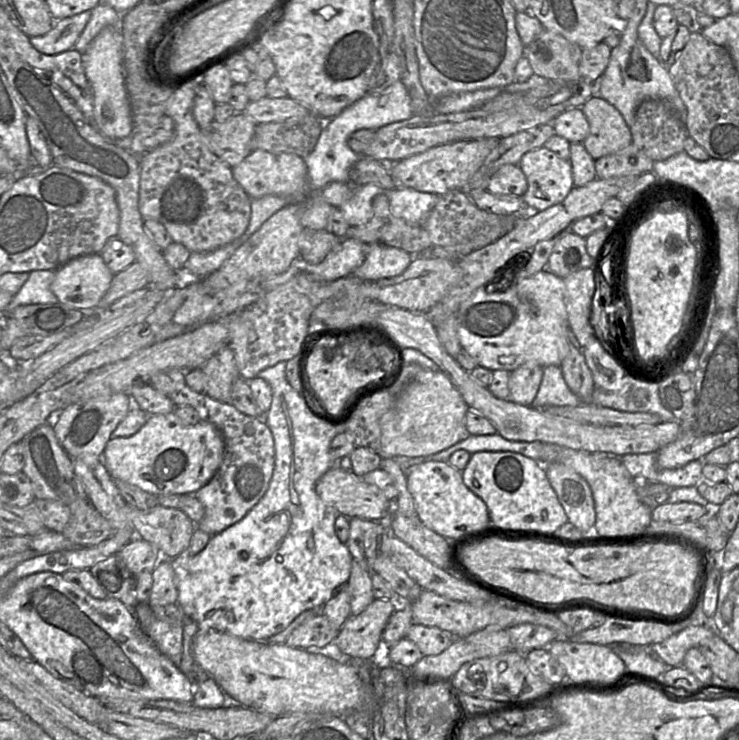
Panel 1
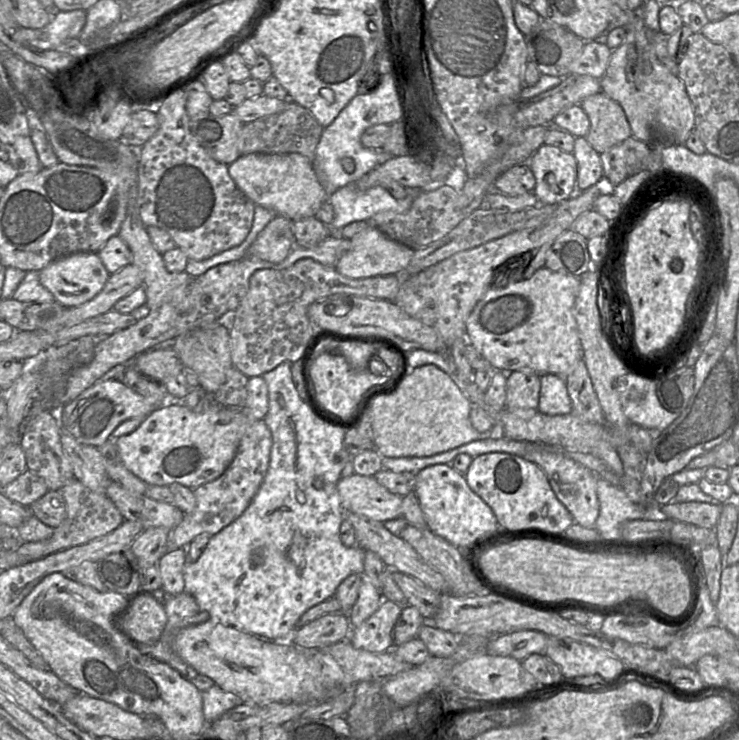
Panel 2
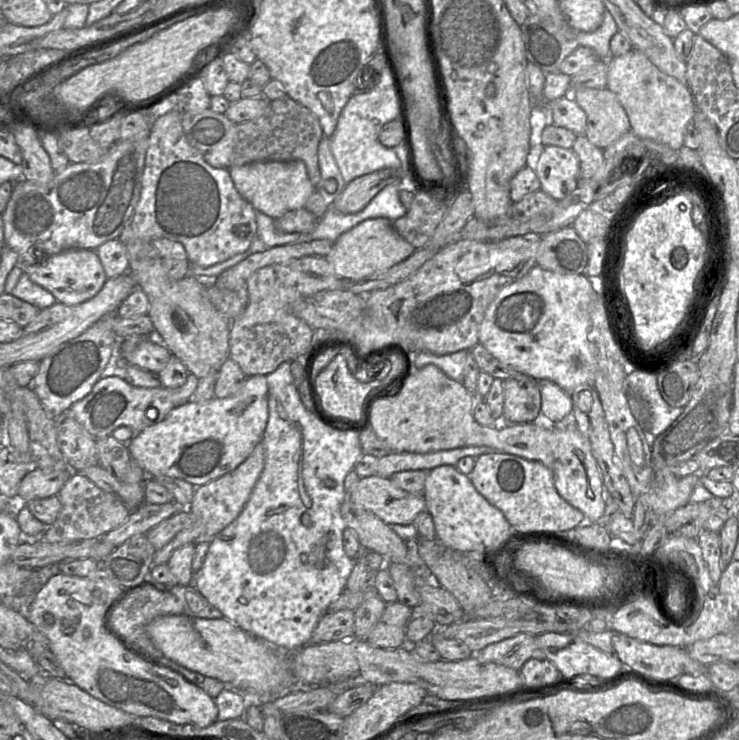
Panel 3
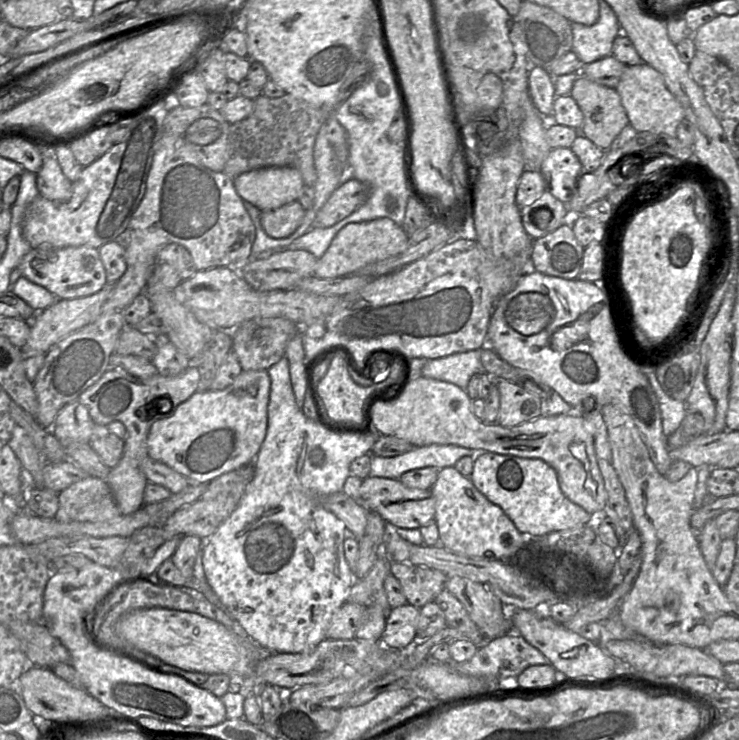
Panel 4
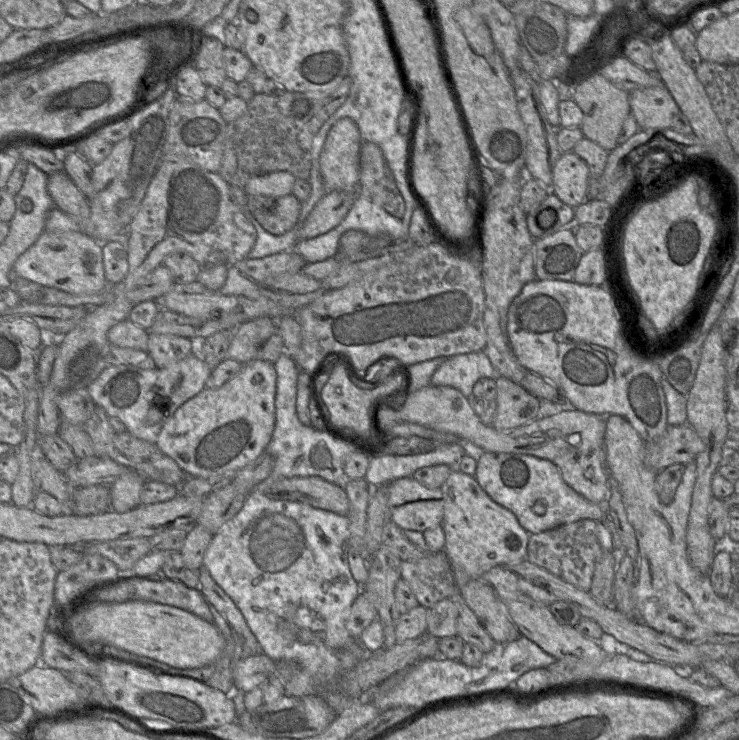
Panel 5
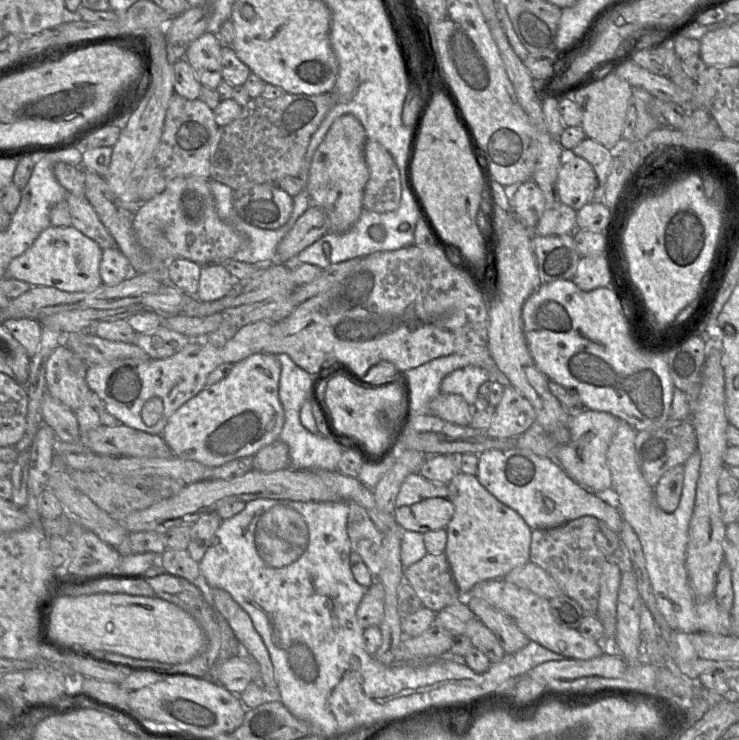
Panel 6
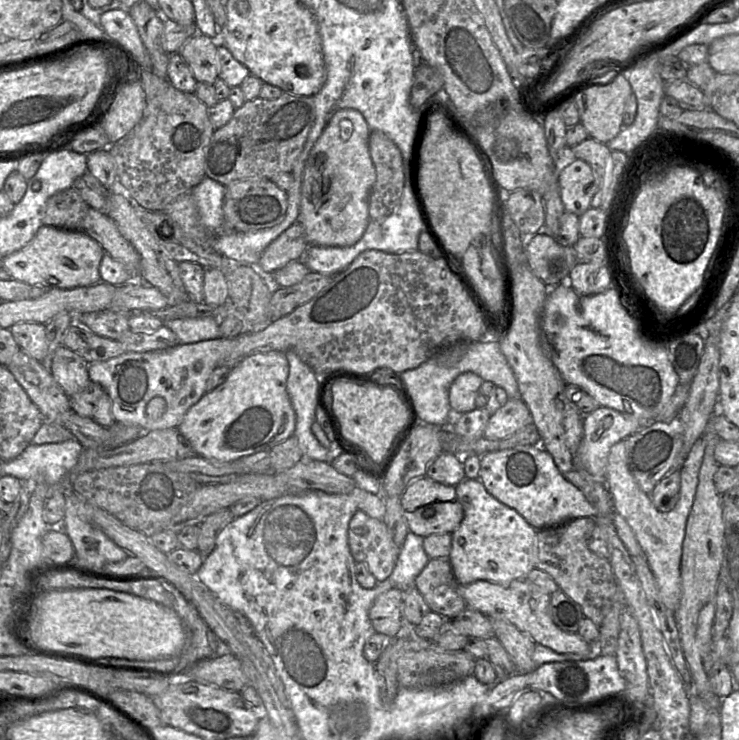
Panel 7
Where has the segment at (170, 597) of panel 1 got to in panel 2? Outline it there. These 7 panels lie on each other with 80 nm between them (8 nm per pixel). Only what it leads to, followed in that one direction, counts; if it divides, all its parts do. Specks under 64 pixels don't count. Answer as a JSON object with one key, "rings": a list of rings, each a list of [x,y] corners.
{"rings":[[[179,548],[166,552],[158,561],[164,592],[177,595],[184,592],[183,568],[187,562],[187,549]]]}

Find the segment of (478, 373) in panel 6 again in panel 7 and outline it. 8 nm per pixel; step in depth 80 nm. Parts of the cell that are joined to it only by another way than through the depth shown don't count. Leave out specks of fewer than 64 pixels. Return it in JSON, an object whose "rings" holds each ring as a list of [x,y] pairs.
{"rings":[[[473,372],[462,373],[453,381],[449,388],[449,401],[455,416],[476,409],[476,396],[483,382]]]}

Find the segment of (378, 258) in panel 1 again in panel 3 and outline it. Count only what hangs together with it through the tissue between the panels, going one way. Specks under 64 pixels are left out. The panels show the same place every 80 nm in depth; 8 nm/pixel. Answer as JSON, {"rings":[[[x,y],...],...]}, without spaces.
{"rings":[[[386,218],[367,219],[341,234],[325,257],[335,274],[343,280],[360,280],[411,256],[416,249],[398,234],[392,222]]]}

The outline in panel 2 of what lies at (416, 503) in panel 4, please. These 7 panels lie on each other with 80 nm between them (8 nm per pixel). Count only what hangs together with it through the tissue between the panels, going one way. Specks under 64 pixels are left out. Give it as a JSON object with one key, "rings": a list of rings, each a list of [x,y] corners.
{"rings":[[[354,473],[337,483],[341,504],[346,513],[355,513],[384,523],[402,517],[403,497],[391,493],[374,476]]]}

